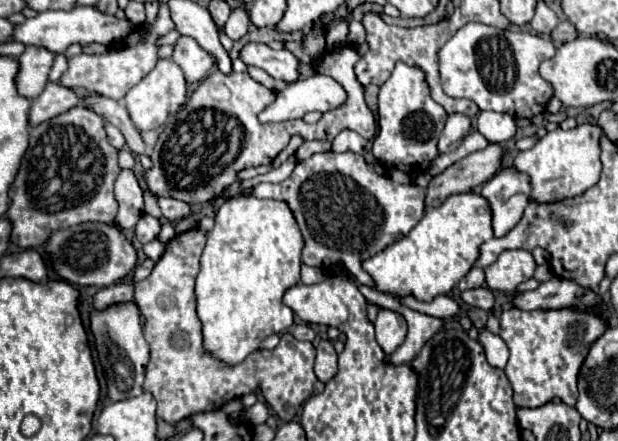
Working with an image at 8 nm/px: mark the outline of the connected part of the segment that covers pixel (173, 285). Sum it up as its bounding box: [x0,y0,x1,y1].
[135,228,317,424]

